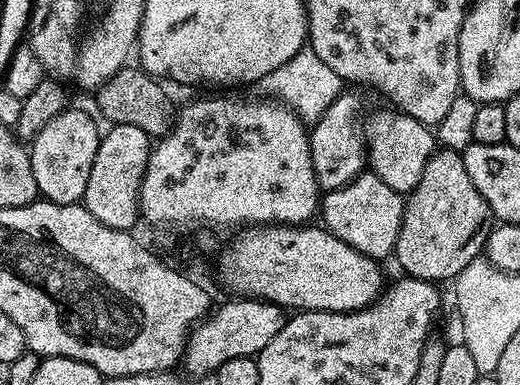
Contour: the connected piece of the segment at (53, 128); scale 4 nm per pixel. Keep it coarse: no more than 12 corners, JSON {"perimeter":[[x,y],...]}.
{"perimeter":[[73,106],[28,145],[38,193],[84,201],[102,135]]}

